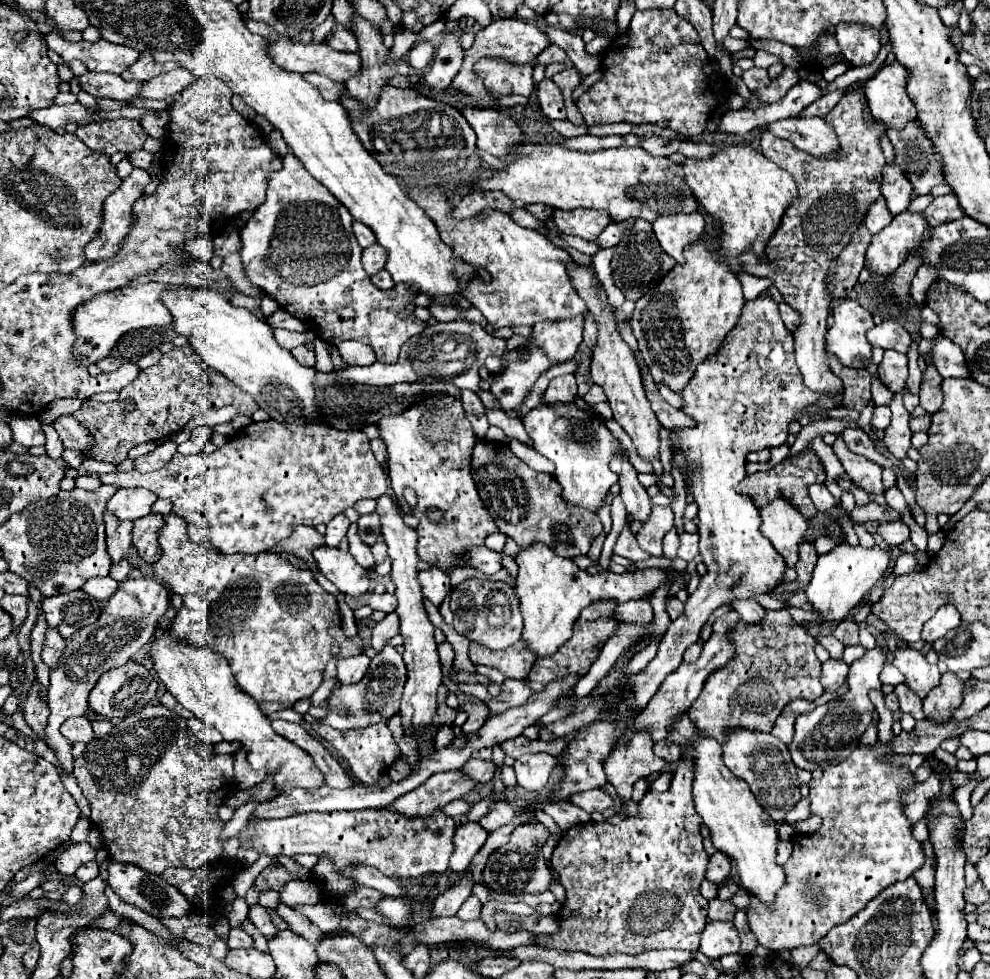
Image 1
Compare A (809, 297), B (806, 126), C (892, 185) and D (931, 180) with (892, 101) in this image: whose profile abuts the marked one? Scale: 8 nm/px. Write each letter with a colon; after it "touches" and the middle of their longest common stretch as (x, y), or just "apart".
A: touches (865, 95)
B: apart
C: apart
D: touches (903, 126)

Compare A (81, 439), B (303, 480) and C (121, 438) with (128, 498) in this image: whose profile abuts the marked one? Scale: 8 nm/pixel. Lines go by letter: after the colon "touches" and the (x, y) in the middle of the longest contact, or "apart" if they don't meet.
A: apart
B: touches (141, 487)
C: apart

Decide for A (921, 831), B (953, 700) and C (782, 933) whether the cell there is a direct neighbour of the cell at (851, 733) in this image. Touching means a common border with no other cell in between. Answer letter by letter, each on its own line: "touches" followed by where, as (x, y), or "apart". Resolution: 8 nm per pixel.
A: apart
B: apart
C: touches (844, 759)

